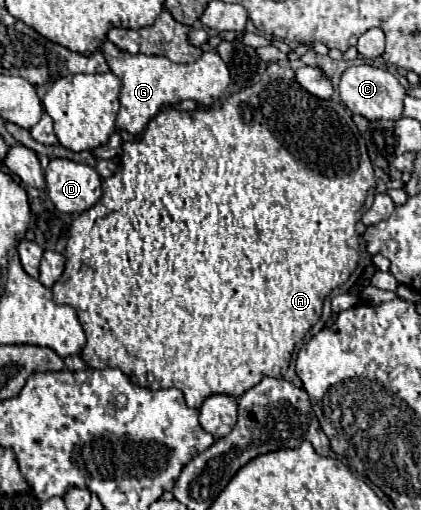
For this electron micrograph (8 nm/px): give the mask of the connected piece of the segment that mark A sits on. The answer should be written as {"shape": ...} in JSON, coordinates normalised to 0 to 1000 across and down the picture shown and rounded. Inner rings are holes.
{"shape":[[[641,122],[632,141],[622,145],[618,161],[608,161],[603,169],[589,169],[589,173],[575,173],[556,184],[542,188],[542,196],[523,208],[523,212],[494,212],[494,216],[461,216],[461,220],[442,220],[442,216],[423,216],[418,208],[399,208],[399,212],[385,212],[380,224],[371,231],[356,235],[356,243],[347,247],[347,255],[333,263],[328,275],[318,278],[295,278],[290,282],[290,306],[285,306],[285,325],[280,325],[280,337],[261,349],[252,349],[242,357],[242,392],[219,404],[214,412],[185,420],[166,443],[166,467],[162,467],[162,478],[157,478],[157,525],[152,525],[152,537],[143,541],[143,549],[124,561],[124,573],[128,573],[128,592],[133,596],[162,596],[181,608],[185,616],[185,627],[204,651],[204,678],[190,694],[190,702],[219,718],[219,722],[285,722],[318,753],[328,757],[342,757],[342,761],[356,761],[366,765],[366,745],[380,749],[380,761],[428,761],[437,769],[437,780],[442,780],[442,792],[451,800],[475,800],[485,780],[504,776],[504,773],[542,773],[542,776],[575,776],[584,765],[594,765],[599,757],[608,757],[627,737],[646,737],[646,741],[670,741],[689,718],[689,706],[694,706],[694,690],[698,690],[698,678],[708,671],[722,667],[727,651],[755,631],[760,616],[765,616],[765,592],[770,584],[803,561],[812,561],[827,541],[846,529],[850,522],[850,459],[846,459],[846,435],[860,427],[860,420],[879,408],[879,396],[888,392],[888,380],[893,380],[893,349],[888,349],[888,333],[884,333],[884,322],[879,322],[879,310],[869,302],[869,286],[865,286],[865,275],[846,251],[846,243],[836,239],[836,220],[812,204],[812,200],[793,200],[793,196],[760,196],[760,192],[746,192],[736,180],[717,176],[717,169],[703,161],[698,153],[698,137],[689,129],[665,129],[660,122]],[[622,212],[637,212],[632,227],[622,220]]]}

